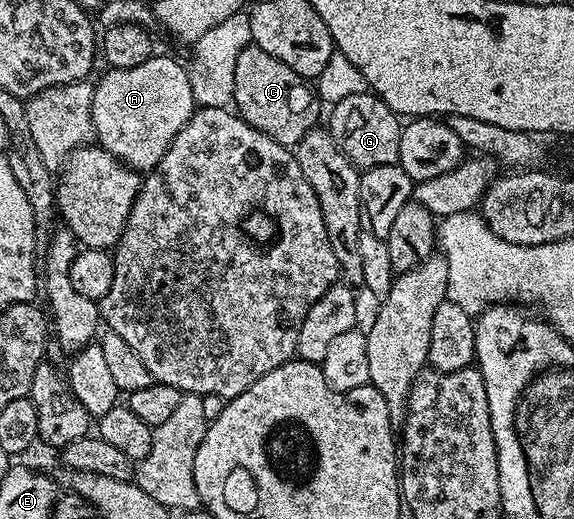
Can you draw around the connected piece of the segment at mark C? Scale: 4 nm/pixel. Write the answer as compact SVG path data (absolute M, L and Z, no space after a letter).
M249 45L237 55L232 99L234 110L251 127L258 129L258 133L266 133L266 137L278 141L278 145L295 149L302 137L321 122L320 103L312 87L313 84L294 73L290 65L282 65L278 57L270 57L266 49Z

